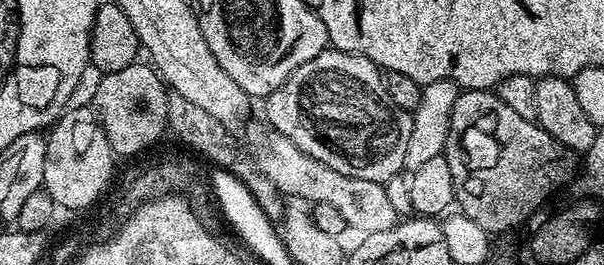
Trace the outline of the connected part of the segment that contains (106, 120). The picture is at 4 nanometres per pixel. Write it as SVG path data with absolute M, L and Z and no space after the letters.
M135 61L128 65L128 69L102 75L99 80L92 106L115 156L138 155L148 150L162 134L167 134L170 117L168 88L149 62Z

